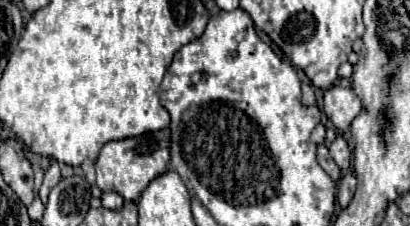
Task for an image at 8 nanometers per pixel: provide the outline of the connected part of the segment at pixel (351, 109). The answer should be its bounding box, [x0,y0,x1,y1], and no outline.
[324,85,360,131]

